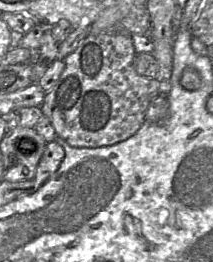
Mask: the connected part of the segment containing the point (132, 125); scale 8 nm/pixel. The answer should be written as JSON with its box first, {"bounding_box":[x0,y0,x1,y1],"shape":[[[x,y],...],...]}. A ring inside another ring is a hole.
{"bounding_box":[42,30,160,148],"shape":[[[127,30],[117,32],[90,32],[78,47],[64,59],[65,68],[55,85],[47,91],[42,113],[51,121],[58,137],[78,148],[99,148],[121,142],[134,135],[146,121],[150,102],[160,94],[155,78],[139,75],[133,66],[136,51]]]}

